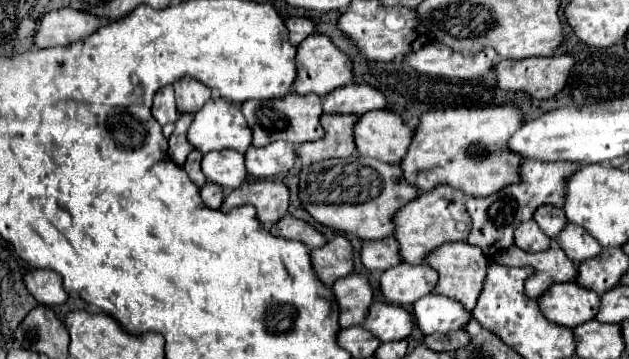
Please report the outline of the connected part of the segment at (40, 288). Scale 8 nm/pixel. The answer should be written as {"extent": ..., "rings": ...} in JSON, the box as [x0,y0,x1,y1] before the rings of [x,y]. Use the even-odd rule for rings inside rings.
{"extent":[24,269,68,305],"rings":[[[30,269],[24,273],[24,285],[38,305],[60,305],[68,299],[60,275],[50,269]]]}

